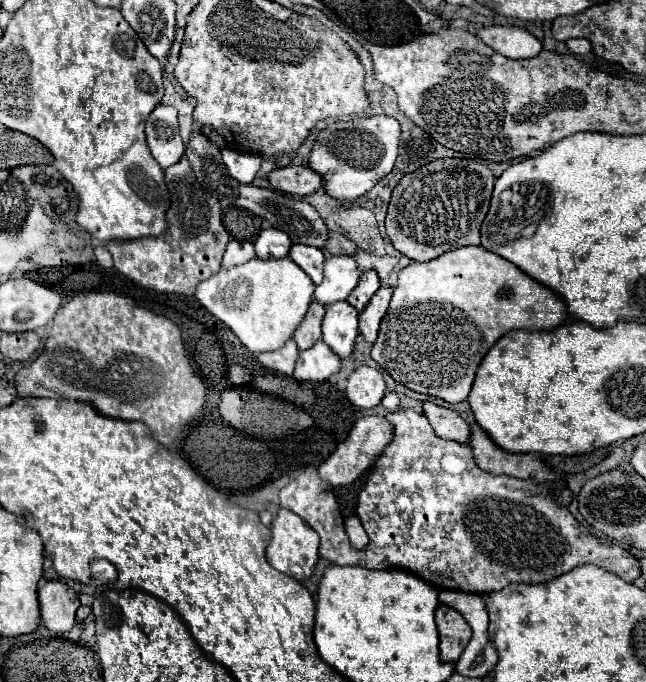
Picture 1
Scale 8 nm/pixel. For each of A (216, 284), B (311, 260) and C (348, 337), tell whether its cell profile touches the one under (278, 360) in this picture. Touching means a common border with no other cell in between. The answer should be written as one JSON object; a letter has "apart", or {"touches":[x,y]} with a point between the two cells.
{"A":{"touches":[278,348]},"B":"apart","C":"apart"}

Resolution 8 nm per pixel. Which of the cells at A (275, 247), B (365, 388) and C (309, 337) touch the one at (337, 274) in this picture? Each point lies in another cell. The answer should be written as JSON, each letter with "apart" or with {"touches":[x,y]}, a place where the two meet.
{"A":"apart","B":"apart","C":{"touches":[319,302]}}

